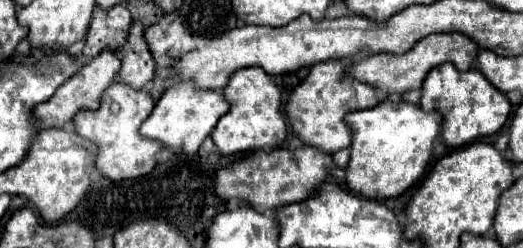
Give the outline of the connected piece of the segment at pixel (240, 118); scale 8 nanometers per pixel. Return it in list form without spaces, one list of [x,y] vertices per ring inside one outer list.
[[[261,67],[239,69],[231,75],[223,87],[223,97],[229,101],[229,111],[215,125],[211,139],[223,155],[249,153],[249,151],[271,151],[279,147],[287,137],[285,119],[281,115],[281,93],[275,81],[261,71]]]

